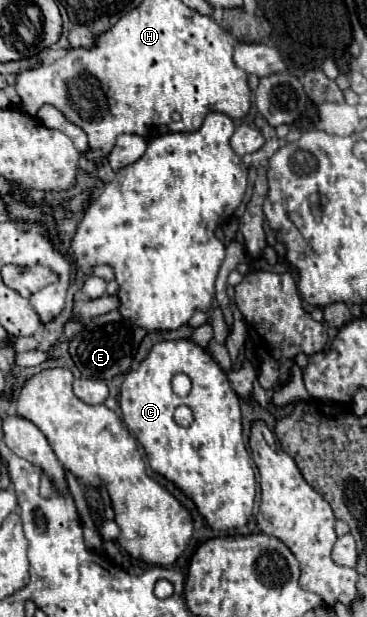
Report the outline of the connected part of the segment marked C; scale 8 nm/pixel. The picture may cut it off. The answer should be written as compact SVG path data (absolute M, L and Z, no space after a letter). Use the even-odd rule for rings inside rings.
M177 339L177 341L163 341L153 345L147 359L141 361L141 365L127 373L121 393L119 393L119 405L123 413L123 421L127 429L137 437L137 441L143 445L149 465L153 471L165 475L169 481L173 481L187 497L193 499L201 515L207 519L211 529L227 531L243 527L251 513L255 503L255 475L249 463L249 453L243 443L243 421L241 421L241 405L239 397L235 395L227 373L215 363L211 353L193 341ZM177 373L189 375L193 387L187 397L179 397L171 389L171 379ZM179 405L187 405L193 411L195 421L191 427L181 427L173 421L173 411Z

